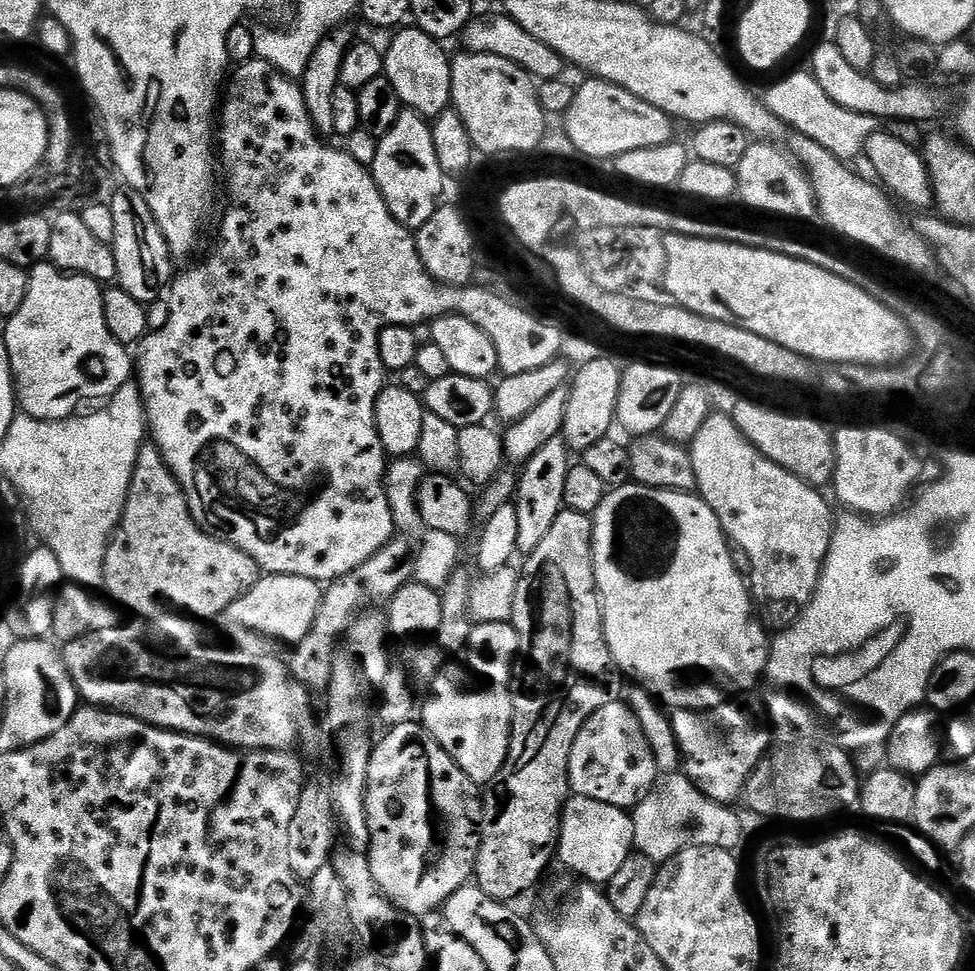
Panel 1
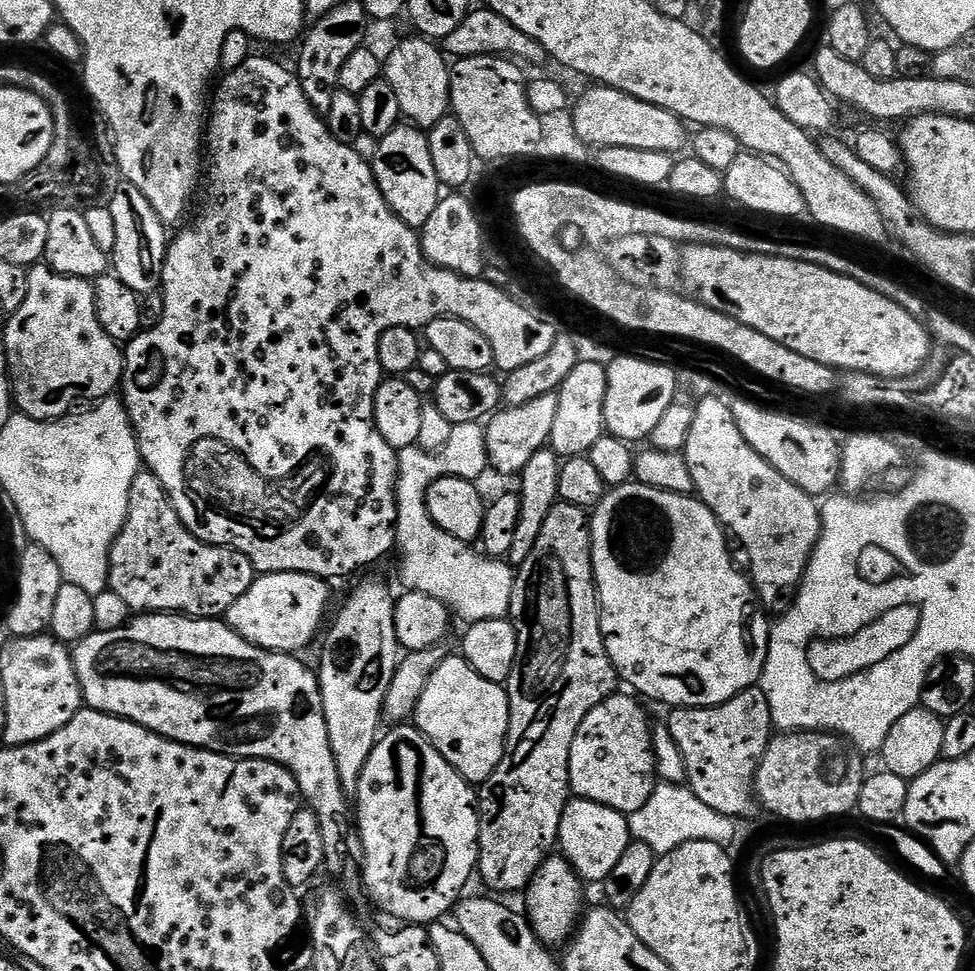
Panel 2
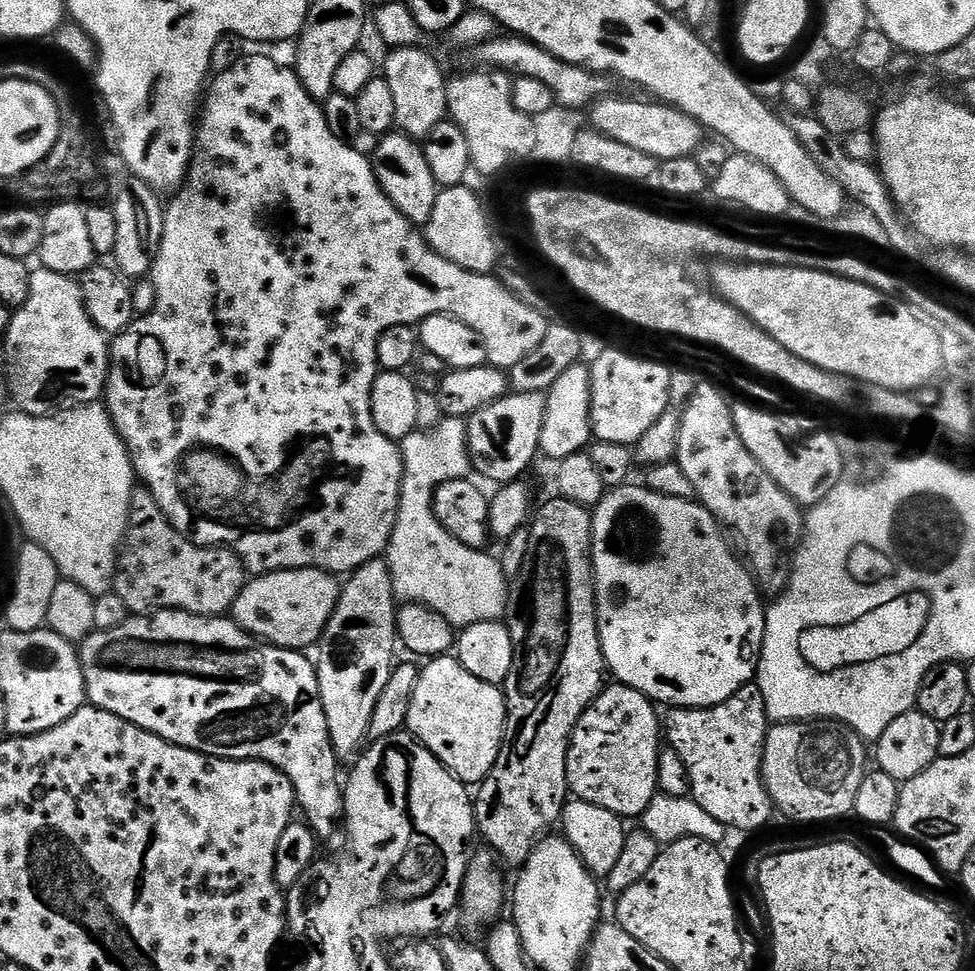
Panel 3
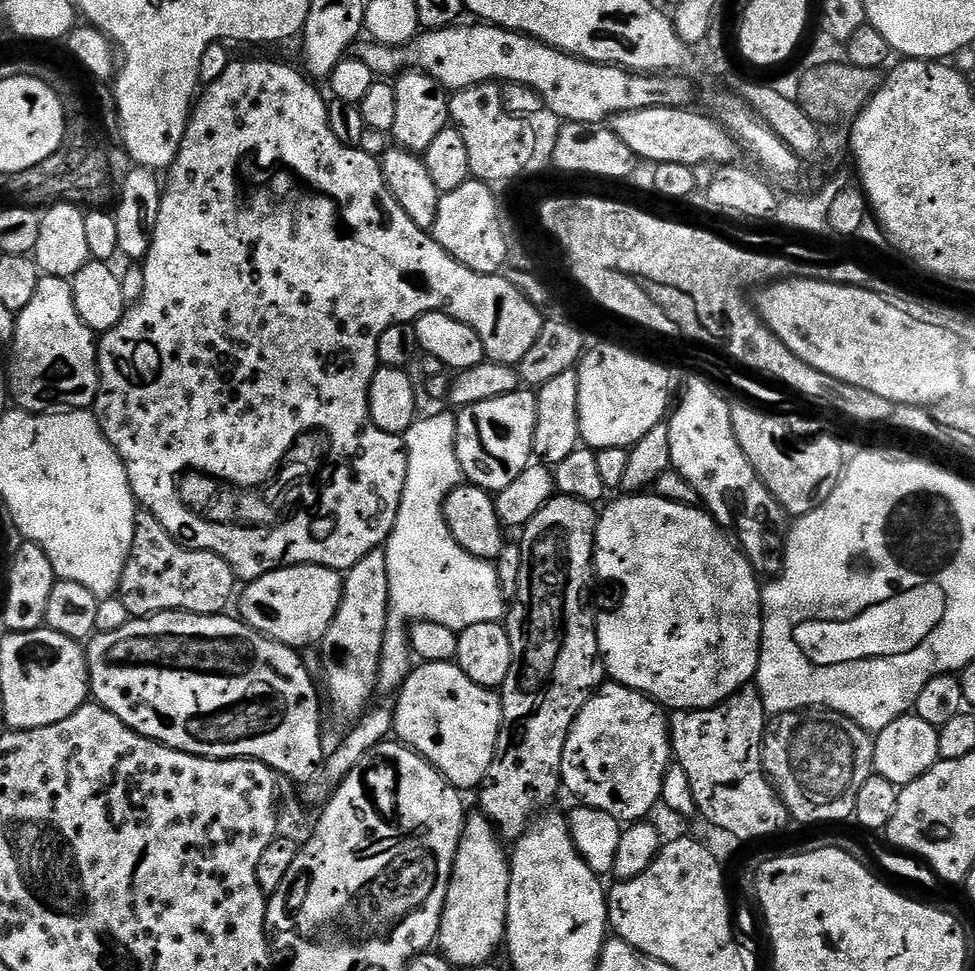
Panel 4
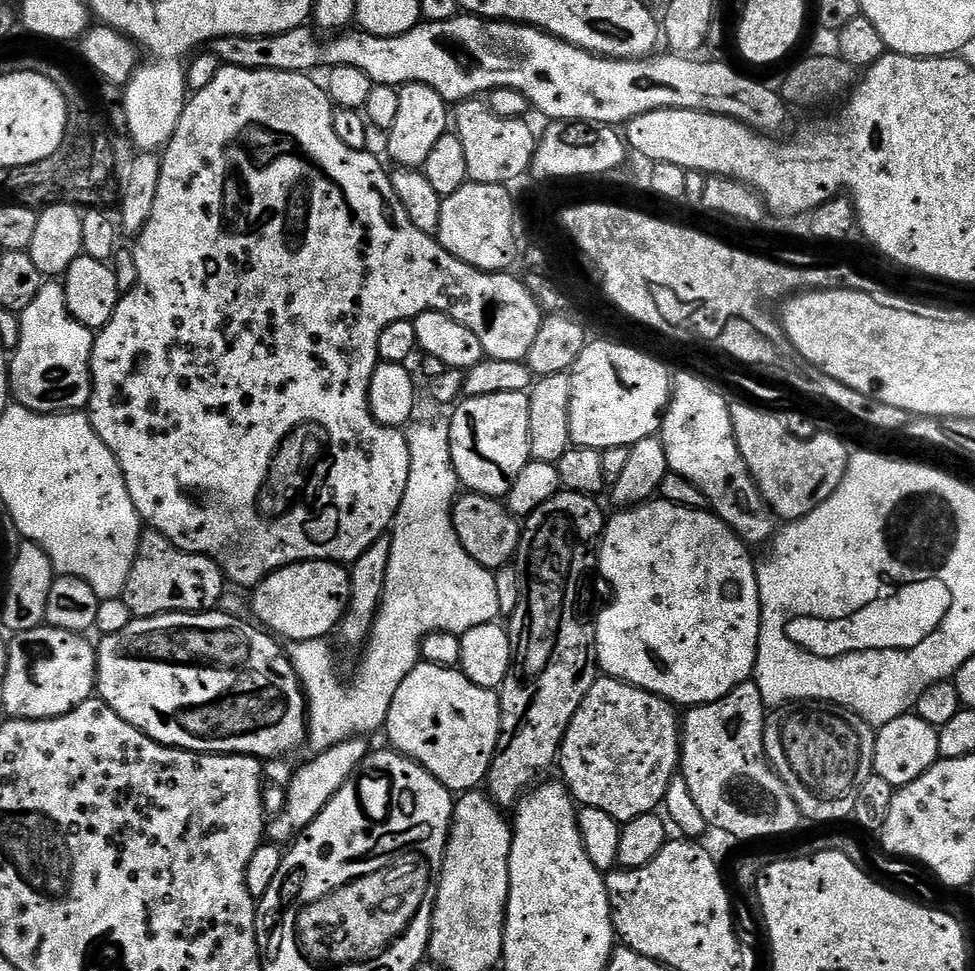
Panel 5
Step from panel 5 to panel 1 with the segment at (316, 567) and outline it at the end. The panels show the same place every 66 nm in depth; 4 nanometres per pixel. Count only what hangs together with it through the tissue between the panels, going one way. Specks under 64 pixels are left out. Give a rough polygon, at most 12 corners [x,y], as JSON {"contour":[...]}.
{"contour":[[264,574],[218,624],[295,646],[318,614],[321,585]]}

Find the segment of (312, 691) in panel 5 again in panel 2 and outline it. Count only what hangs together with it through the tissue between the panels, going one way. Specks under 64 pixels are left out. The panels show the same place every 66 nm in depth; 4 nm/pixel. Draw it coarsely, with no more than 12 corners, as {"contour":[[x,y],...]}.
{"contour":[[484,428],[396,457],[400,580],[468,624],[503,620],[514,568],[428,516],[427,488],[489,471]]}

